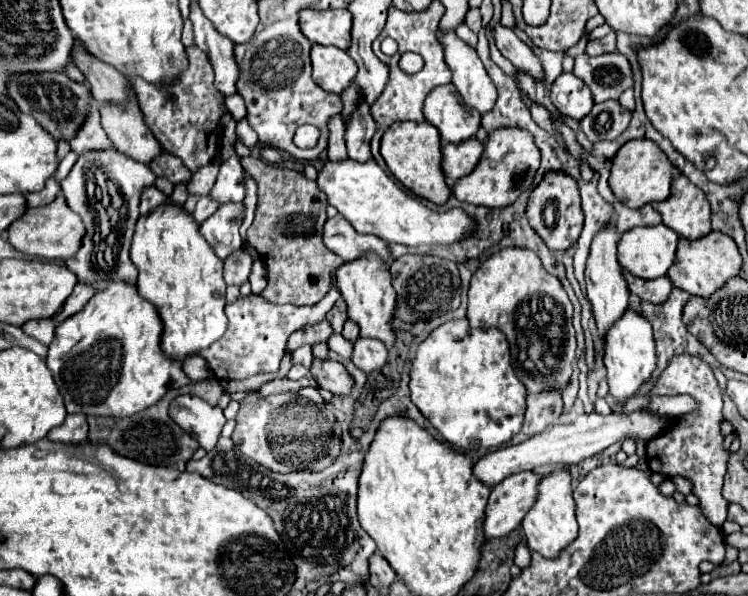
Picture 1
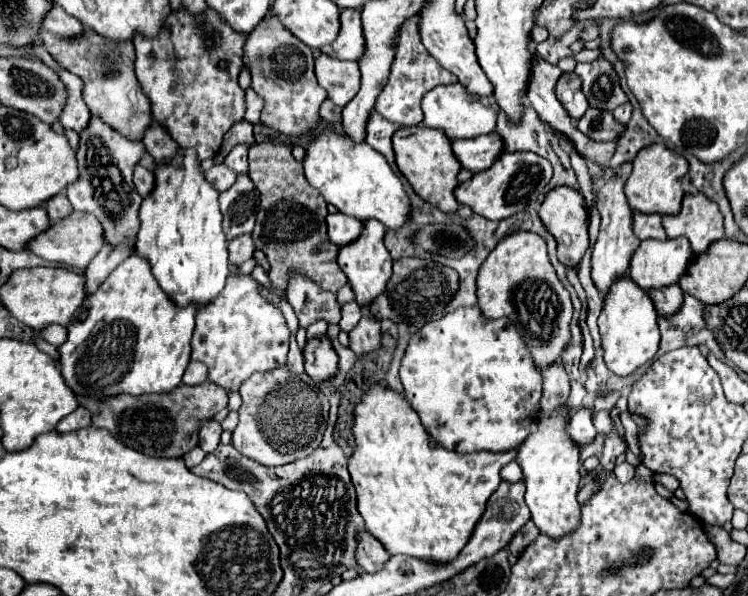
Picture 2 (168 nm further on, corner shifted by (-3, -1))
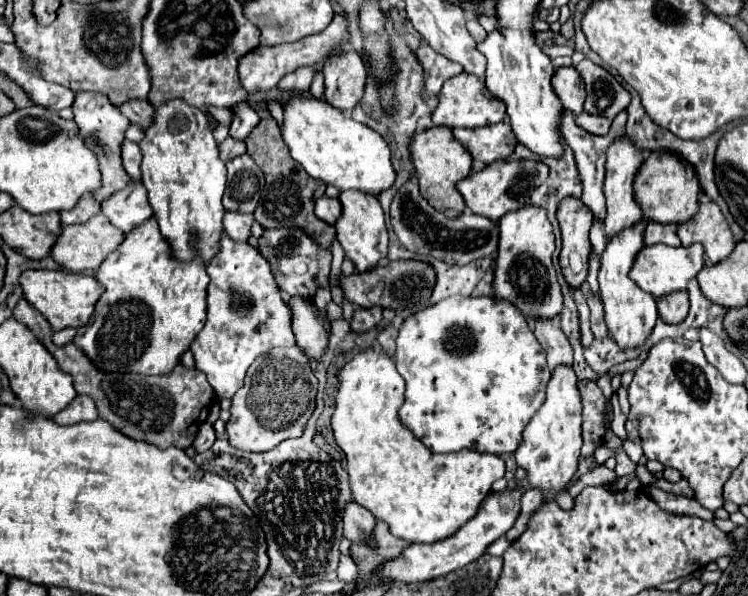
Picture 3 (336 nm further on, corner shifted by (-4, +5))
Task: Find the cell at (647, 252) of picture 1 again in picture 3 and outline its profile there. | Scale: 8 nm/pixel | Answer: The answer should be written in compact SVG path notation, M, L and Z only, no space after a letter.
M654 244L654 246L644 246L636 260L634 266L630 270L630 278L646 292L650 292L654 298L660 298L664 294L676 292L676 290L686 290L688 280L692 280L702 266L706 264L704 260L704 250L700 244L690 244L690 246L662 246L662 244Z

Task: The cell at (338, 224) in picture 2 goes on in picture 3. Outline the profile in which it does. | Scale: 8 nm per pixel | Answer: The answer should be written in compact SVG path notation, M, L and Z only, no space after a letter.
M322 196L316 200L316 216L328 224L336 224L342 216L342 204L338 200Z

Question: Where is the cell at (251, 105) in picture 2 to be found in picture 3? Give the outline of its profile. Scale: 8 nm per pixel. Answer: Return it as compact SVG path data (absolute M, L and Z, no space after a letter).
M336 14L332 24L316 36L308 36L306 40L294 42L294 44L280 44L280 46L260 46L254 48L252 52L248 52L238 66L240 72L240 82L246 82L246 90L250 94L254 92L268 92L272 90L278 80L286 74L286 70L294 70L298 66L308 66L308 64L318 64L322 62L326 56L330 56L334 50L338 50L338 46L342 46L346 40L350 40L350 32L348 32L348 20L344 14Z

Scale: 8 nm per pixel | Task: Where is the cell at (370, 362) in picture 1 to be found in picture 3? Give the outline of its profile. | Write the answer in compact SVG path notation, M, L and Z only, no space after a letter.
M360 308L360 310L354 312L354 318L352 318L352 322L350 322L350 328L352 328L354 332L362 334L362 332L368 332L370 328L378 326L380 320L382 320L382 310L380 310L380 308L370 308L370 310Z

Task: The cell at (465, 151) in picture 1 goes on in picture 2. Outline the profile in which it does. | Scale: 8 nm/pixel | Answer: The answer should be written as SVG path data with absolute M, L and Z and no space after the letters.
M495 132L477 140L453 140L453 152L463 168L481 172L487 170L503 154L503 140Z

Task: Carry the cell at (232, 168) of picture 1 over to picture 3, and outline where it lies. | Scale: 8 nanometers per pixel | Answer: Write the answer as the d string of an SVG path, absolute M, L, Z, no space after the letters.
M246 102L238 104L234 108L234 120L230 124L230 136L244 140L250 136L250 132L254 130L254 126L258 126L260 116L254 112L254 108L250 108Z

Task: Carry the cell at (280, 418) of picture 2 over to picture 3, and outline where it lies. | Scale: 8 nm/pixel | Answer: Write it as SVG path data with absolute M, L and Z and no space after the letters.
M298 346L270 350L266 356L254 360L244 386L232 398L232 418L226 424L228 442L240 450L266 452L288 438L300 438L316 408L316 392L318 380Z

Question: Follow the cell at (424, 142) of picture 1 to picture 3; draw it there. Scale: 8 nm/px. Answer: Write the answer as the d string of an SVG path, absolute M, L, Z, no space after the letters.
M432 126L424 132L418 132L412 136L408 152L412 156L412 164L416 168L416 176L420 182L420 194L426 196L430 206L446 214L448 218L462 214L464 198L456 190L456 182L470 174L472 156L462 144L458 144L458 140L452 136L452 130L444 126Z

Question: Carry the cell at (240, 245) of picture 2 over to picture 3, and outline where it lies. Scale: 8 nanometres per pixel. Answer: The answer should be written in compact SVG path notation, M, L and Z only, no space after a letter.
M236 212L224 214L224 230L234 242L248 242L252 224L254 224L252 214L236 214Z

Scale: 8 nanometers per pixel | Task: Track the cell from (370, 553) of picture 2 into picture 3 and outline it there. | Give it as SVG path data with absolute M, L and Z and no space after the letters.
M350 502L344 510L344 536L350 542L374 542L376 518L360 504Z

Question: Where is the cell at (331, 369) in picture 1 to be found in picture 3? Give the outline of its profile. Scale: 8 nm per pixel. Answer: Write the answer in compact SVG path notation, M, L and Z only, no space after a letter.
M290 298L292 310L292 330L300 350L310 360L320 360L326 354L330 338L330 320L324 312L318 312L314 302L302 298Z

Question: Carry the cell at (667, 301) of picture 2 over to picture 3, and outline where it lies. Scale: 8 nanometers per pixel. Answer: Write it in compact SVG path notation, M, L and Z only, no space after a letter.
M682 290L682 294L672 294L670 298L658 298L658 312L660 318L668 324L678 324L686 318L690 308L688 292Z

